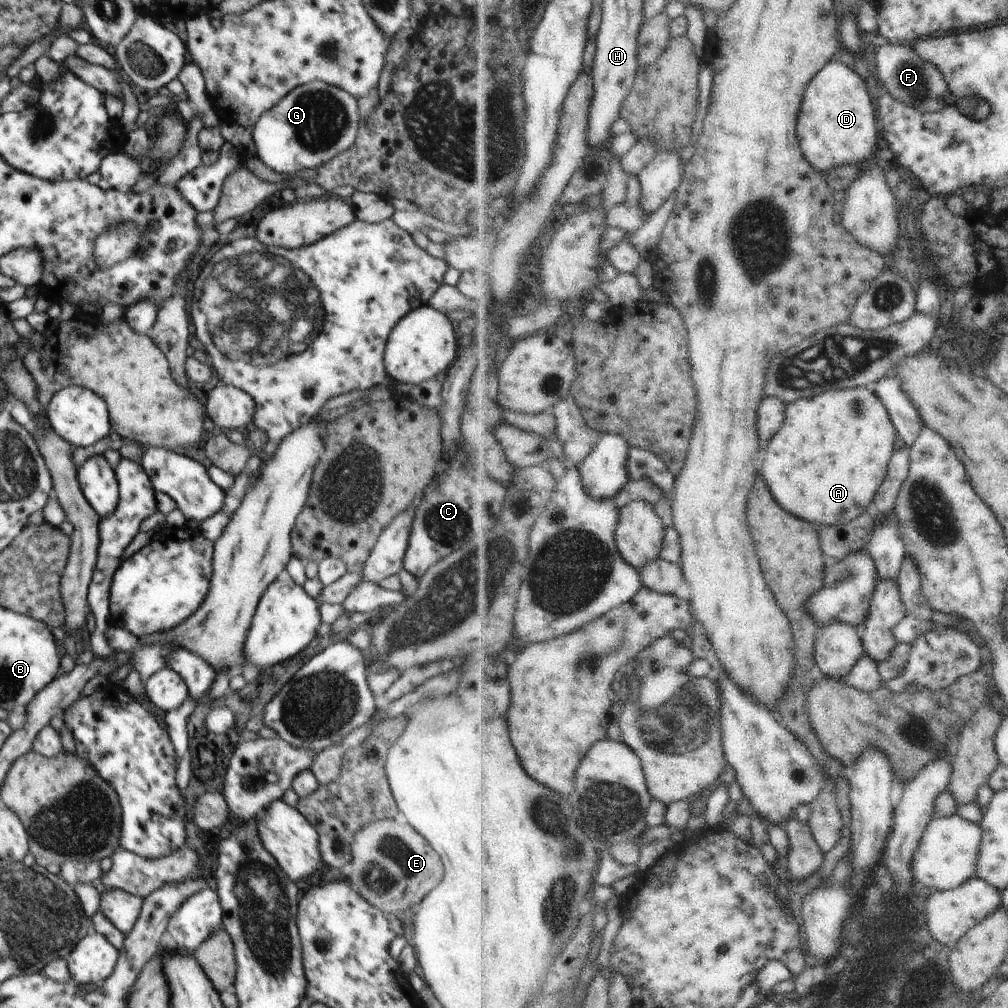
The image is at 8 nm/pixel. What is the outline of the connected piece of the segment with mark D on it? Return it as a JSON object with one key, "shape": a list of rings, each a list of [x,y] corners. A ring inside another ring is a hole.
{"shape":[[[832,60],[808,88],[808,96],[800,114],[800,144],[808,160],[821,172],[832,172],[844,166],[864,165],[874,156],[878,144],[878,114],[874,108],[874,98],[870,96],[870,86],[866,76],[859,69],[852,70],[848,64]]]}

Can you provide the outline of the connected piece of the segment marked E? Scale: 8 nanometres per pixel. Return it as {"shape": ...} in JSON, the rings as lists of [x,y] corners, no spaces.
{"shape":[[[377,819],[355,833],[351,844],[349,882],[377,910],[397,913],[413,910],[442,880],[443,865],[428,842],[408,823]]]}

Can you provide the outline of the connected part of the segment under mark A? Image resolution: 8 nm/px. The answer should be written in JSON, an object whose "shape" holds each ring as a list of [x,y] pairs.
{"shape":[[[860,387],[800,399],[796,404],[789,405],[787,415],[782,432],[766,447],[766,480],[774,496],[788,512],[822,527],[854,522],[875,502],[876,494],[888,478],[897,451],[899,429],[892,420],[887,404],[876,392]]]}

